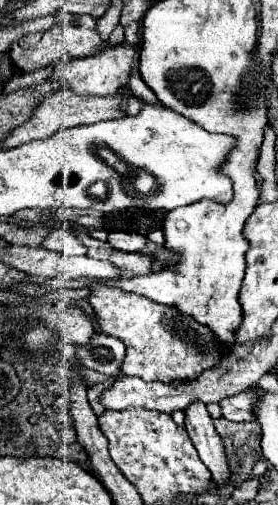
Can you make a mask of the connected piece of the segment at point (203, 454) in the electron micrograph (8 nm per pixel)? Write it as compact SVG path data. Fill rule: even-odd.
M195 400L185 408L185 430L193 440L201 462L211 470L211 476L217 484L225 482L229 474L223 442L213 428L213 418L209 416L203 402Z

